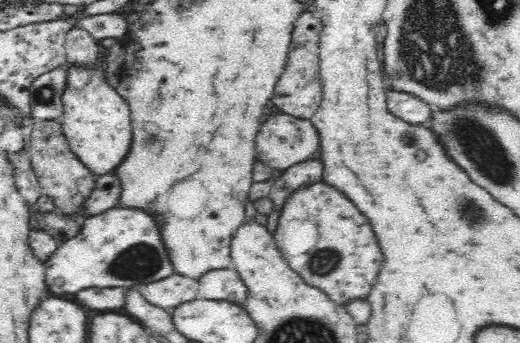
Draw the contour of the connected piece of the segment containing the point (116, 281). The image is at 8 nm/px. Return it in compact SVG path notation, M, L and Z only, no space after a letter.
M119 203L107 211L80 219L80 229L76 237L64 240L44 262L45 282L49 291L60 297L71 299L81 289L87 287L129 288L158 281L175 273L166 248L161 239L160 228L154 215L142 208L126 208Z

